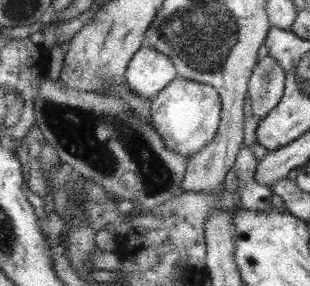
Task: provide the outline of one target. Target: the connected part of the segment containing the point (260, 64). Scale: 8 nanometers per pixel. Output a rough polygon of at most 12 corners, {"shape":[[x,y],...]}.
{"shape":[[271,56],[249,77],[249,102],[259,120],[277,106],[283,69]]}

